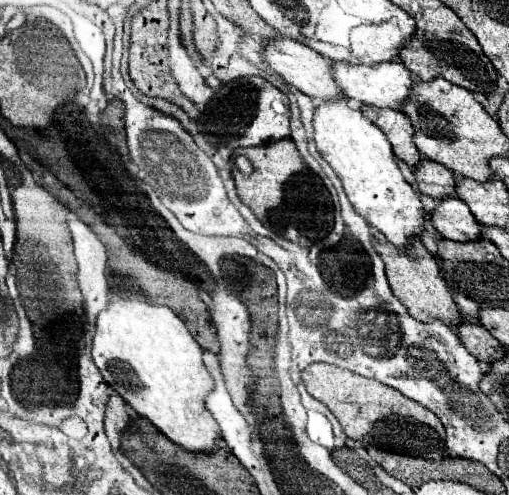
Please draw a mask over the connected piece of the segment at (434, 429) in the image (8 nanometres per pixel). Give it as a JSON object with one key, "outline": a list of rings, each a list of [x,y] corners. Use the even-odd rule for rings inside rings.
{"outline":[[[311,363],[309,367],[305,367],[301,371],[301,379],[305,389],[323,405],[329,407],[329,411],[337,417],[337,421],[341,423],[345,435],[349,439],[355,441],[363,441],[369,445],[375,445],[379,449],[385,451],[395,451],[395,453],[403,453],[409,457],[421,457],[421,459],[429,459],[429,461],[439,461],[445,455],[445,429],[441,425],[441,421],[437,419],[437,415],[429,409],[425,409],[423,405],[415,403],[413,399],[401,395],[399,391],[377,383],[375,379],[365,379],[361,375],[355,375],[351,371],[345,371],[341,367],[333,367],[329,363]]]}

